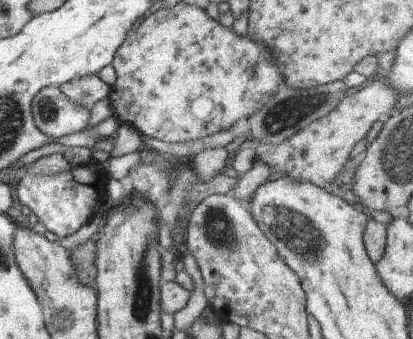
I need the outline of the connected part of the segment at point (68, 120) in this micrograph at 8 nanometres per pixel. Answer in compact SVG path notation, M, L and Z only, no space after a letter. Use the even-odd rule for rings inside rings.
M55 86L39 90L34 95L30 110L35 127L49 137L79 132L89 117L89 109L70 102Z

